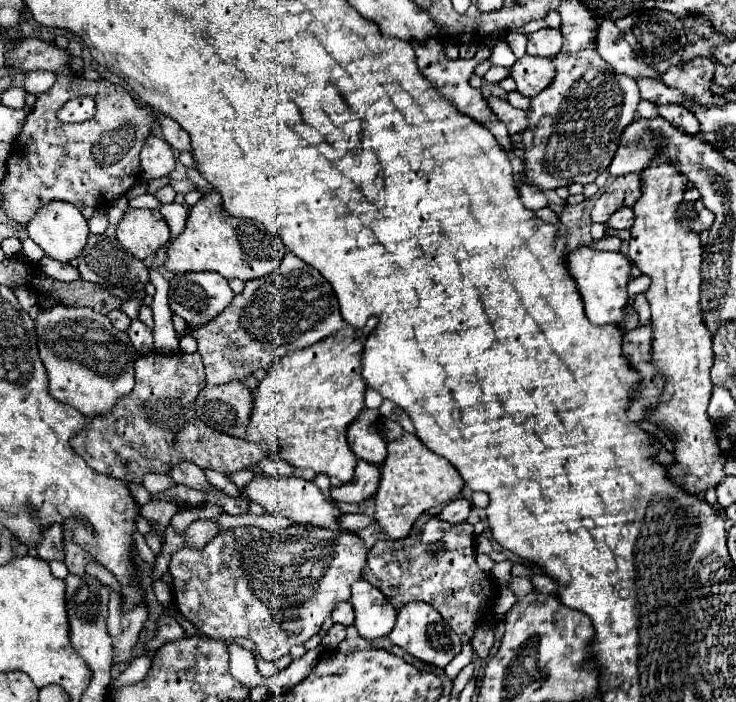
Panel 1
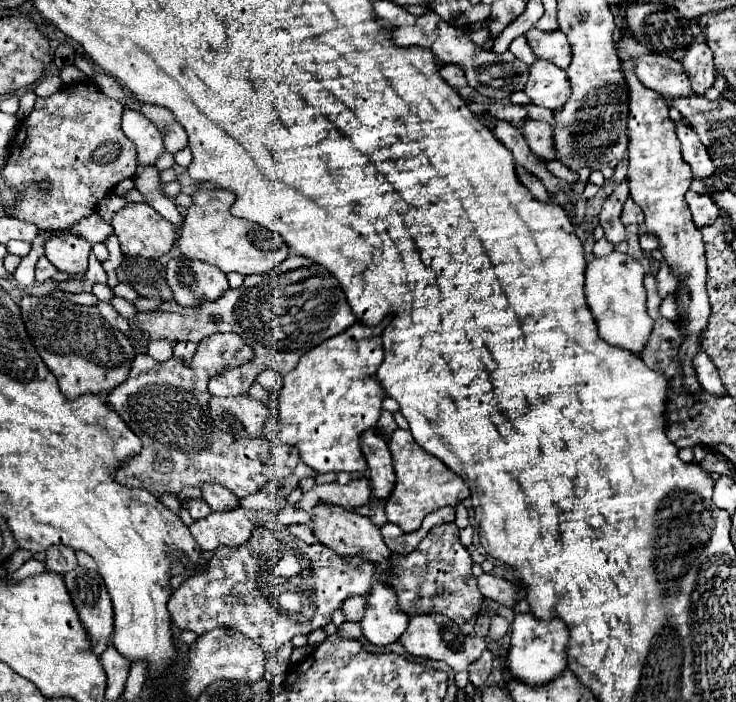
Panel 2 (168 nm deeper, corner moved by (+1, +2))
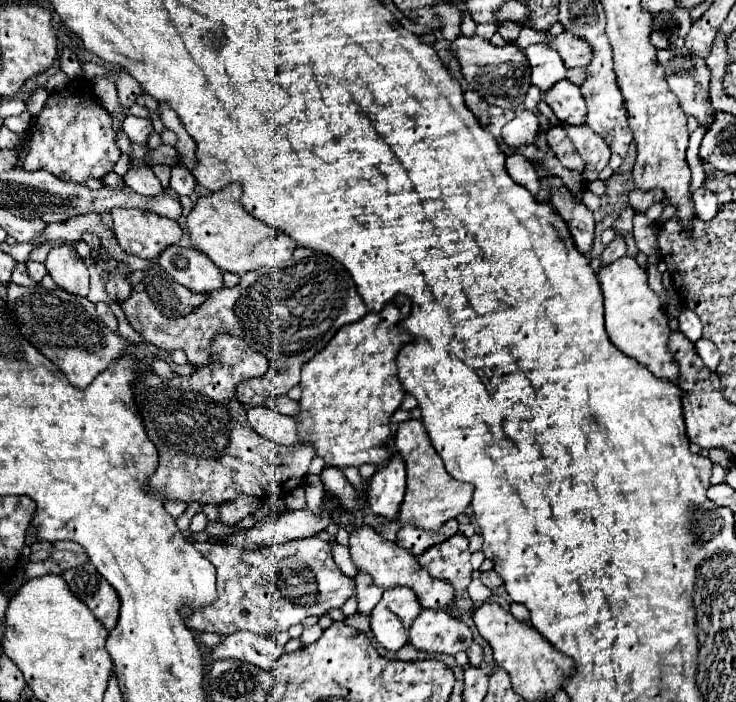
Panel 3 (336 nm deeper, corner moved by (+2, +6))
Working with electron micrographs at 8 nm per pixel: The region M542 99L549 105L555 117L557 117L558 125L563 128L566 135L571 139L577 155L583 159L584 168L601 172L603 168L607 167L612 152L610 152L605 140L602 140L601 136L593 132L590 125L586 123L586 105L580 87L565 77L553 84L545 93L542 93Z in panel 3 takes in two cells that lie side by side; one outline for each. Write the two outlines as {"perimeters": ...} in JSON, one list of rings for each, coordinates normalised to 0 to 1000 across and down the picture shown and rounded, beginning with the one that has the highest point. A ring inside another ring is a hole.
{"perimeters":[[[[770,110],[736,132],[736,141],[758,171],[776,178],[796,175],[796,150],[788,124],[773,115]]],[[[758,171],[758,178],[765,182],[769,192],[776,198],[784,221],[789,222],[793,239],[817,245],[825,238],[832,222],[822,199],[817,198],[811,189],[806,188],[799,175],[789,178],[776,178]]]]}

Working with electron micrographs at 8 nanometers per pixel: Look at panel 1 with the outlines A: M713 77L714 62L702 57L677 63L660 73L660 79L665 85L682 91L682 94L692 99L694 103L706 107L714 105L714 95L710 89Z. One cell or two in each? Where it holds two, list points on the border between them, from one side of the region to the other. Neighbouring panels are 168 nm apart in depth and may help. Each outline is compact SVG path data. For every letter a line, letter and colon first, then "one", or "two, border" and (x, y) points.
A: one

